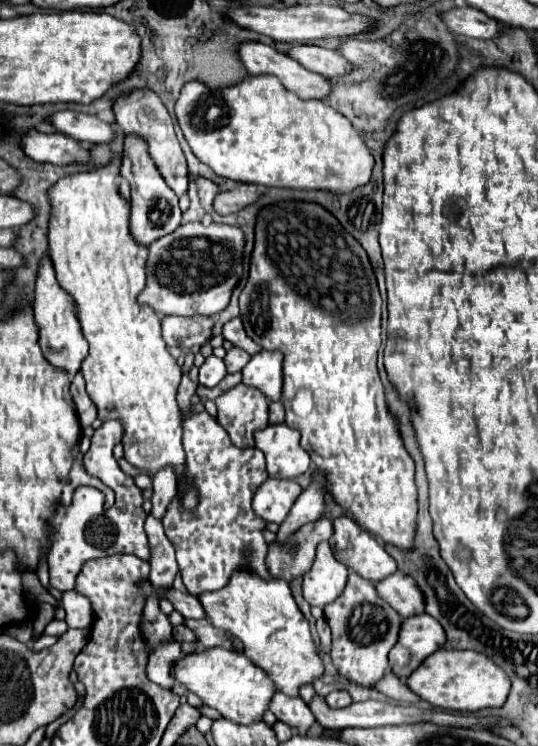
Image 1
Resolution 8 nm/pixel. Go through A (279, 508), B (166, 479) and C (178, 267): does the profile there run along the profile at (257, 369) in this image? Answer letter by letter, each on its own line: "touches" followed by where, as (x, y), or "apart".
A: apart
B: apart
C: apart

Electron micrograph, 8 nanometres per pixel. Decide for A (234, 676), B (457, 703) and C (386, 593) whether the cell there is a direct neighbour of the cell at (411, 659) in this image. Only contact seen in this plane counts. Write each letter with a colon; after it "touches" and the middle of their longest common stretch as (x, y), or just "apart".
A: apart
B: touches (422, 659)
C: touches (412, 615)

